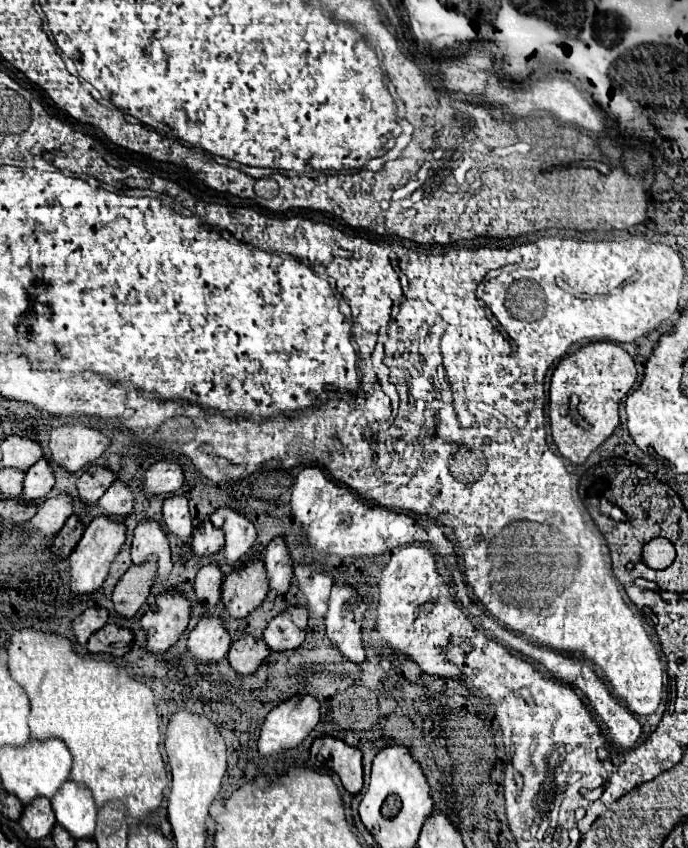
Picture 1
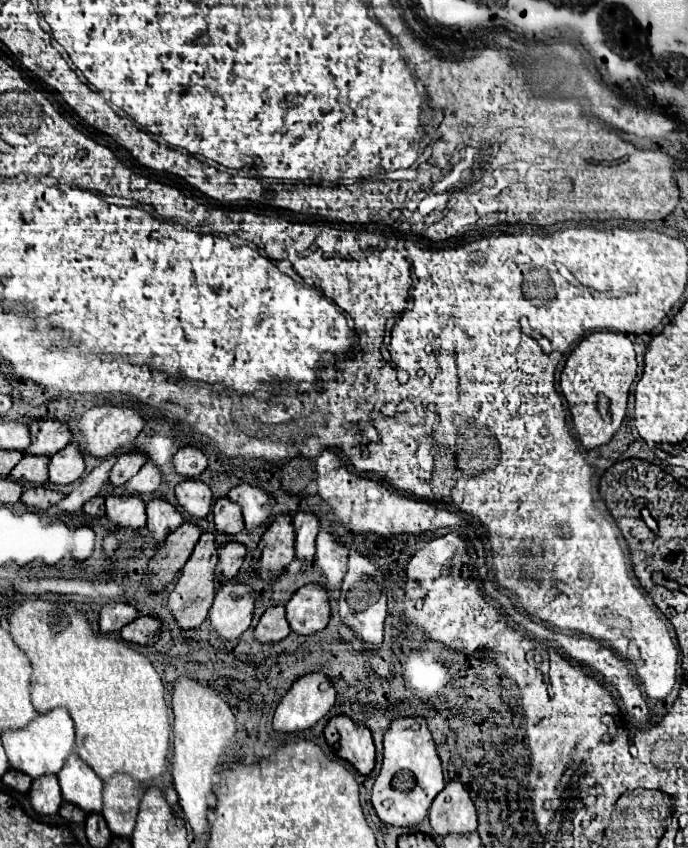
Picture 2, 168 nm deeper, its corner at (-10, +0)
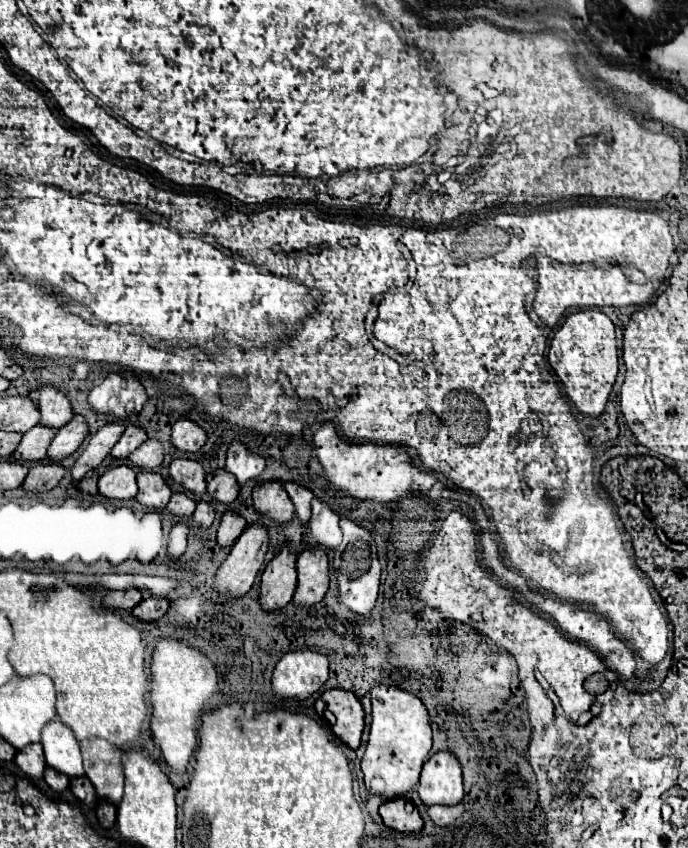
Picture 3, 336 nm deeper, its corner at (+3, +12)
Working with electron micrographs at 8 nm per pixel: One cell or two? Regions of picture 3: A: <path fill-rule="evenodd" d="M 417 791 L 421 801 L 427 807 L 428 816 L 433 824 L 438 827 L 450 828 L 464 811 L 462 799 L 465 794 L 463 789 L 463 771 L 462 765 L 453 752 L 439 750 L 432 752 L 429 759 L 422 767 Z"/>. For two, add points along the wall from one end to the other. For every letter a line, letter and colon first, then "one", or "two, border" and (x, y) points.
A: two, border (460, 803), (448, 806), (435, 803), (427, 807)

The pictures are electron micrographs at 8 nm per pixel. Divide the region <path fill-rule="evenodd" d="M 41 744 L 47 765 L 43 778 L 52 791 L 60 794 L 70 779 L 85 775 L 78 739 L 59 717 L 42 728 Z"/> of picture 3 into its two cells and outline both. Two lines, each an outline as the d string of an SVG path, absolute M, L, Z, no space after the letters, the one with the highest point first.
M59 717L42 728L41 744L47 767L67 775L69 779L85 775L78 739Z
M47 767L45 769L45 775L43 775L43 778L48 784L48 787L57 794L60 794L66 790L70 784L70 779L67 777L67 775L54 771L54 768L52 767Z

